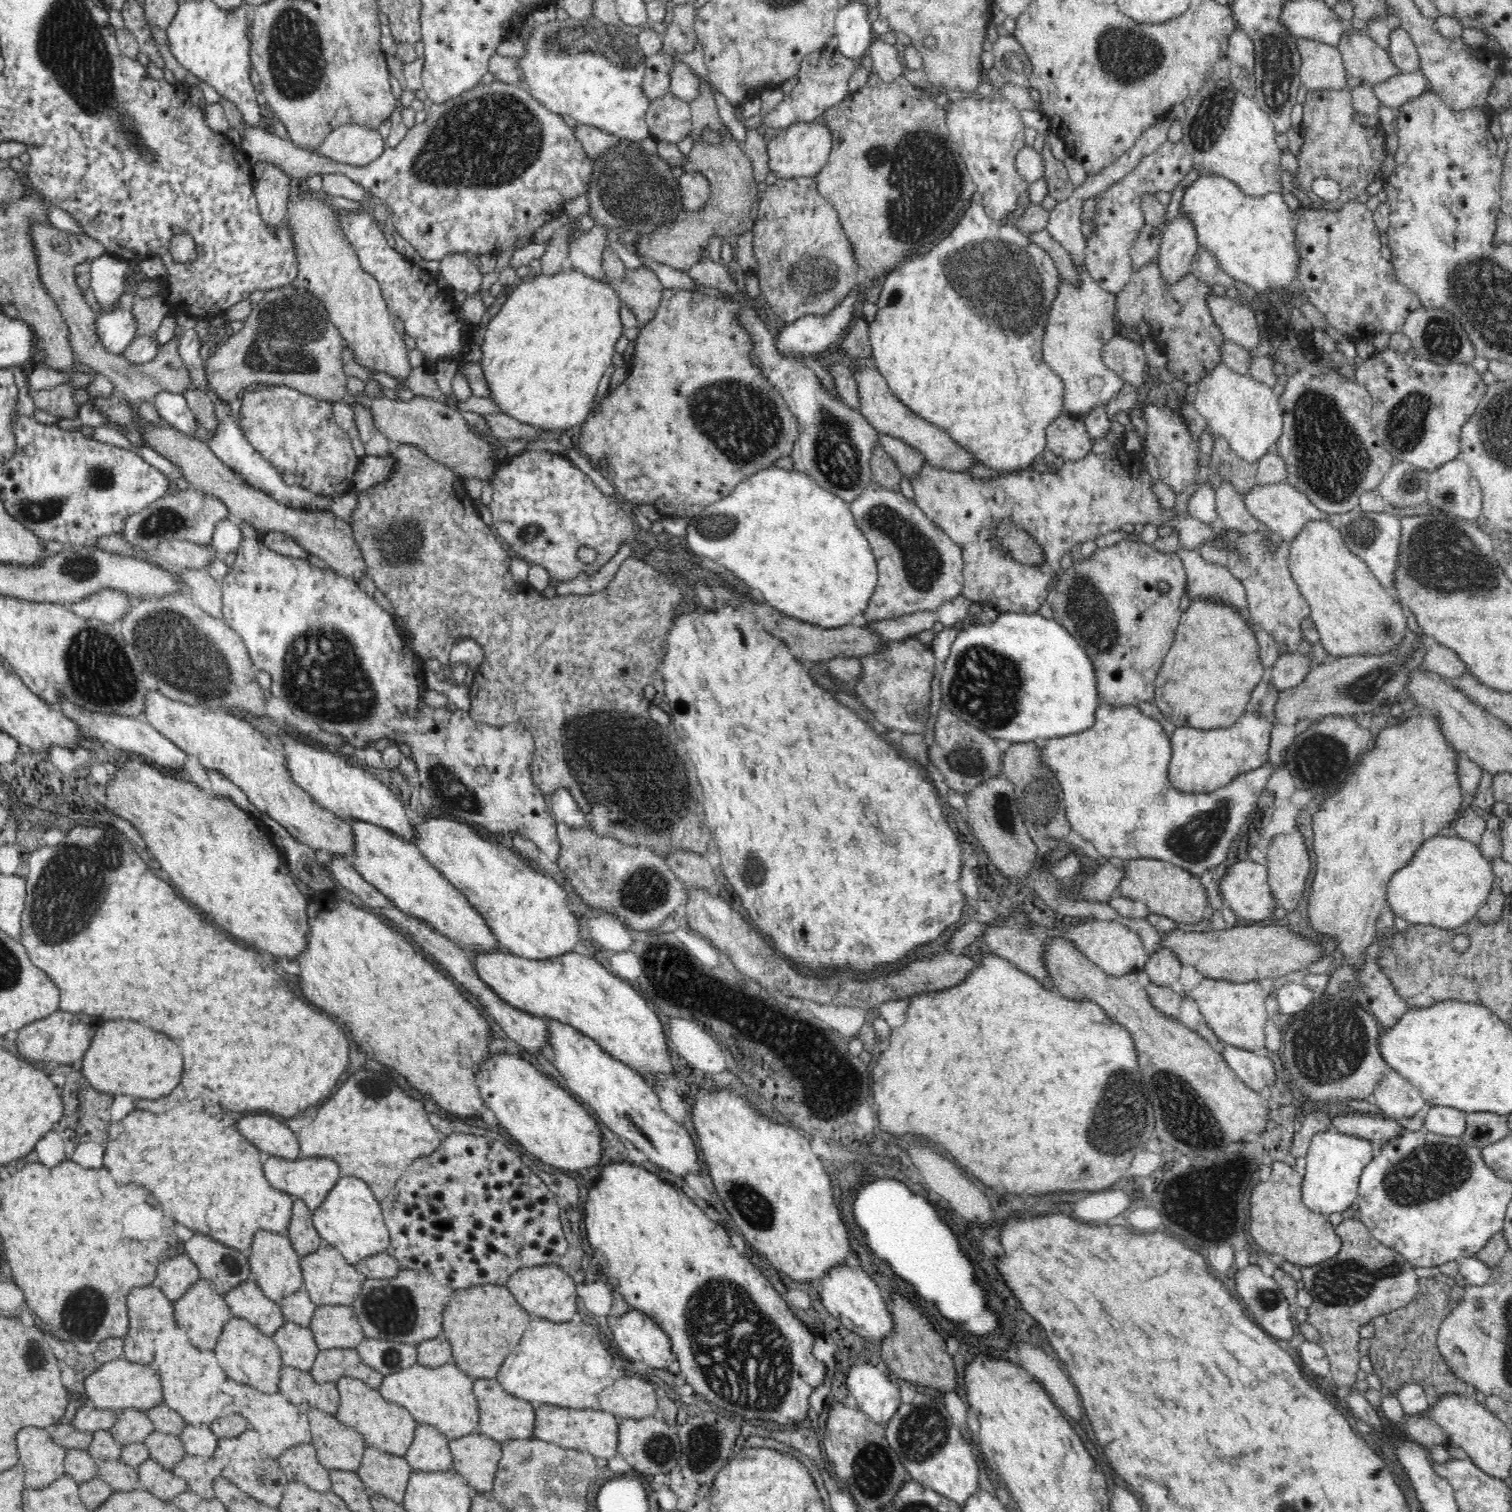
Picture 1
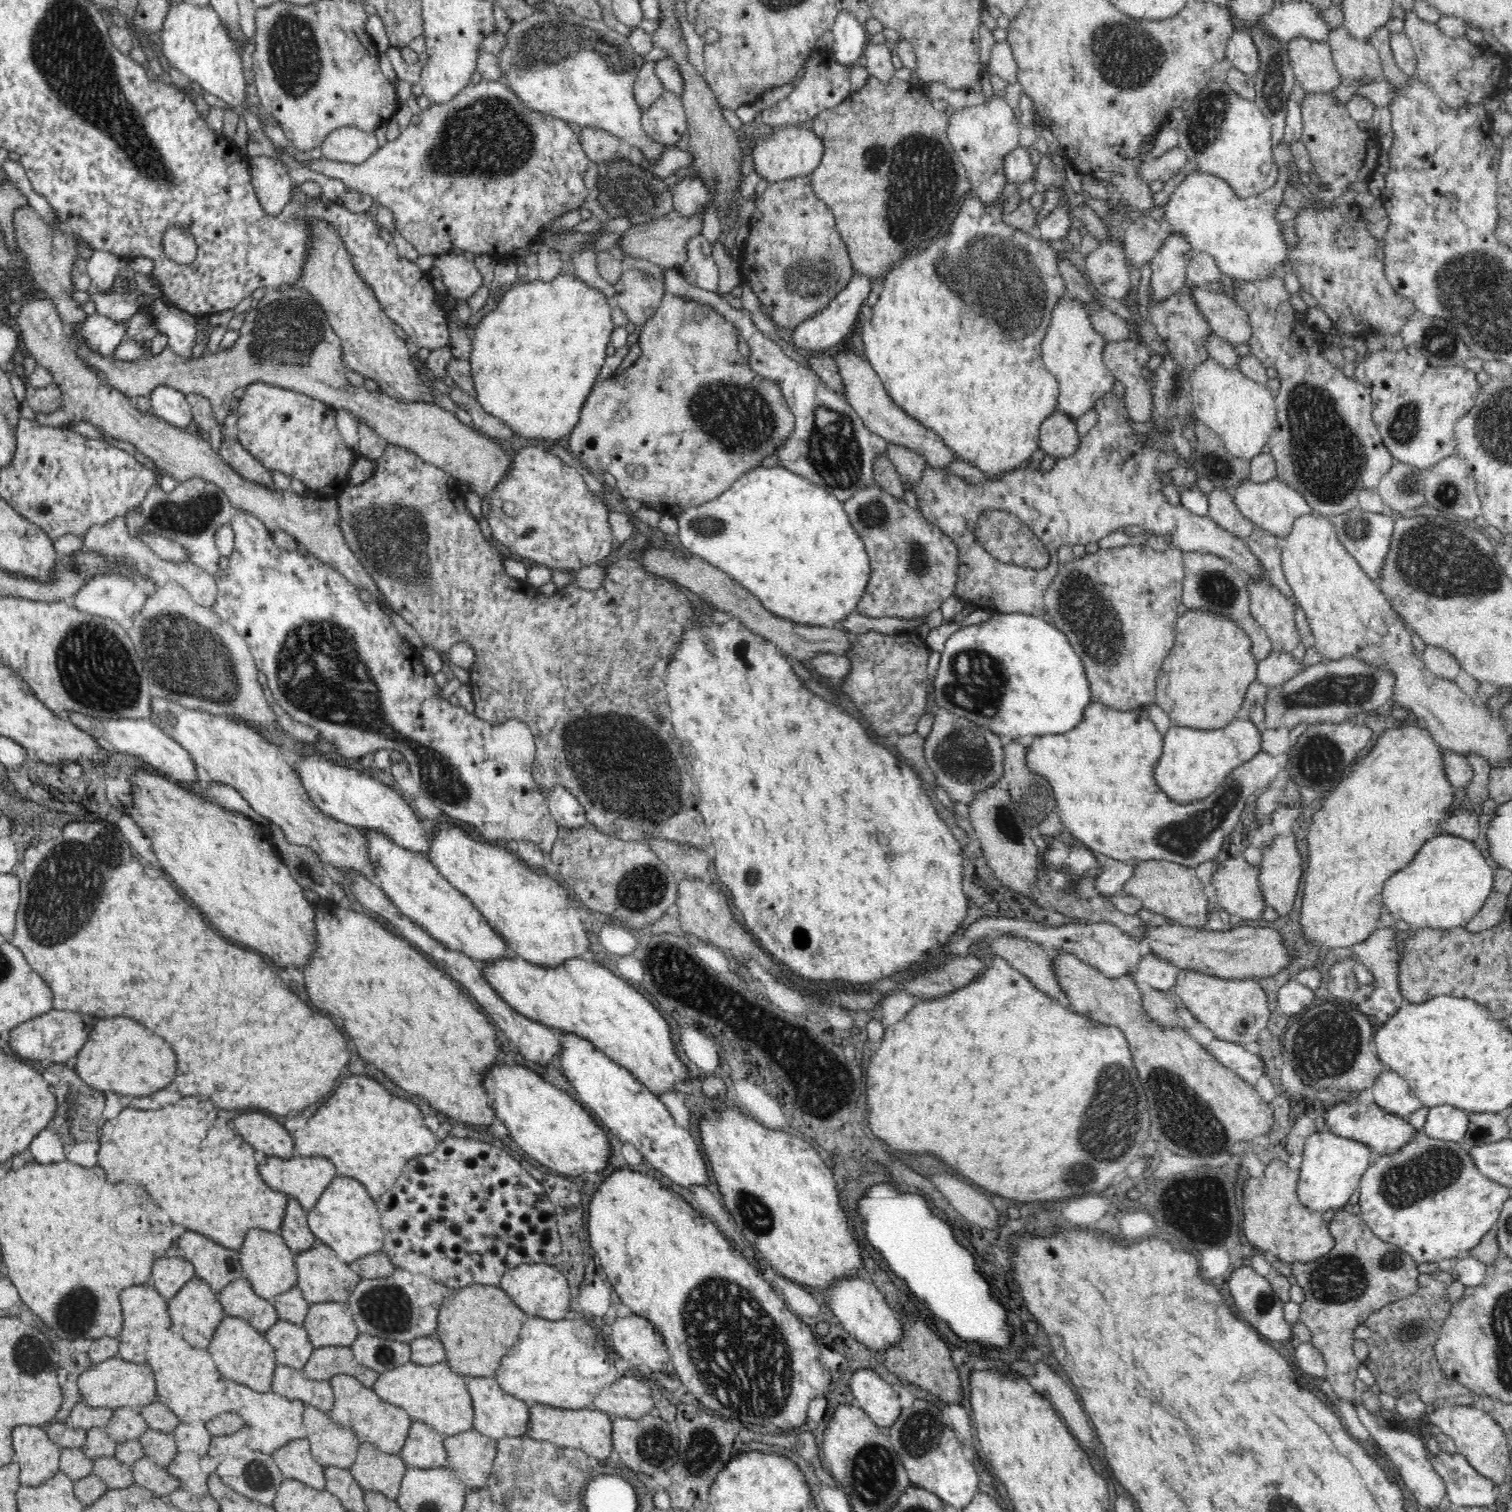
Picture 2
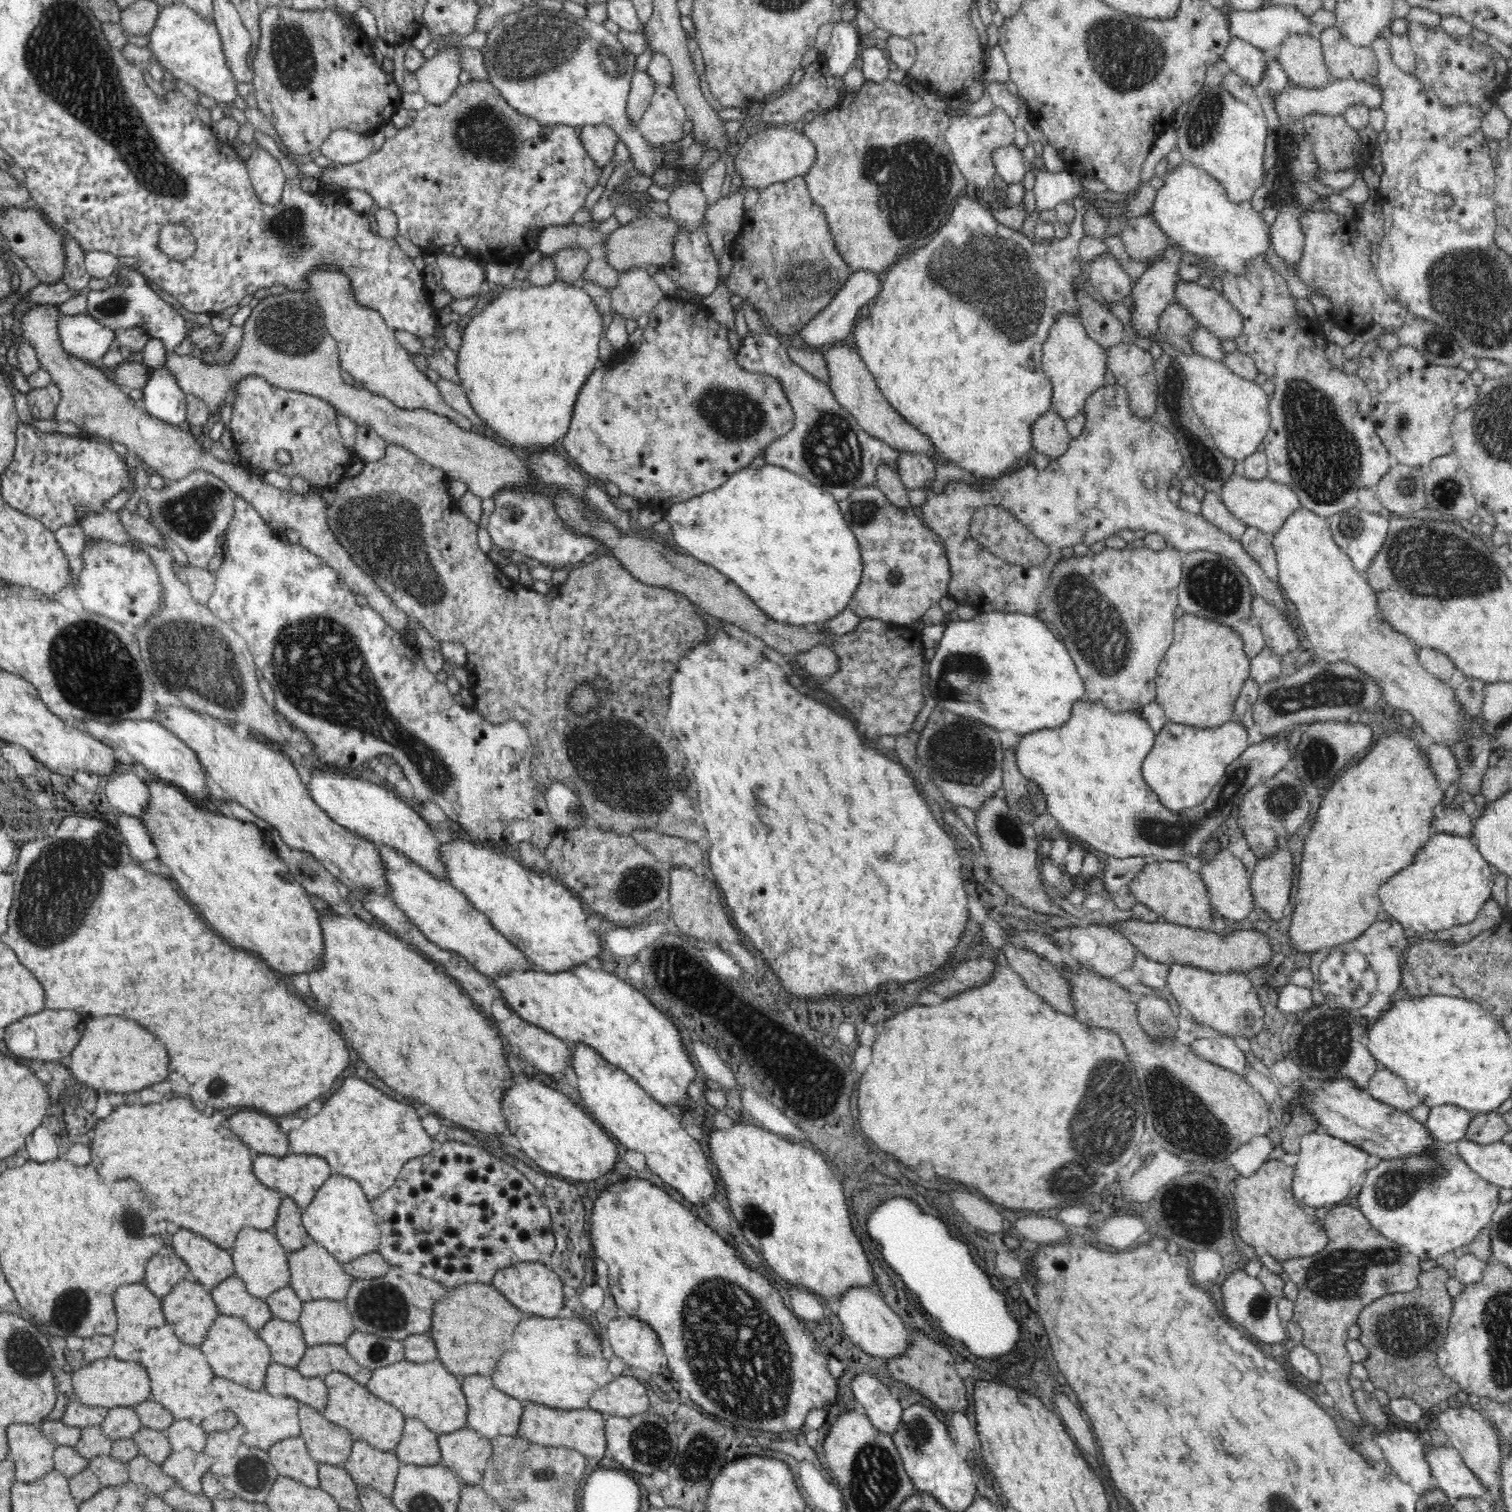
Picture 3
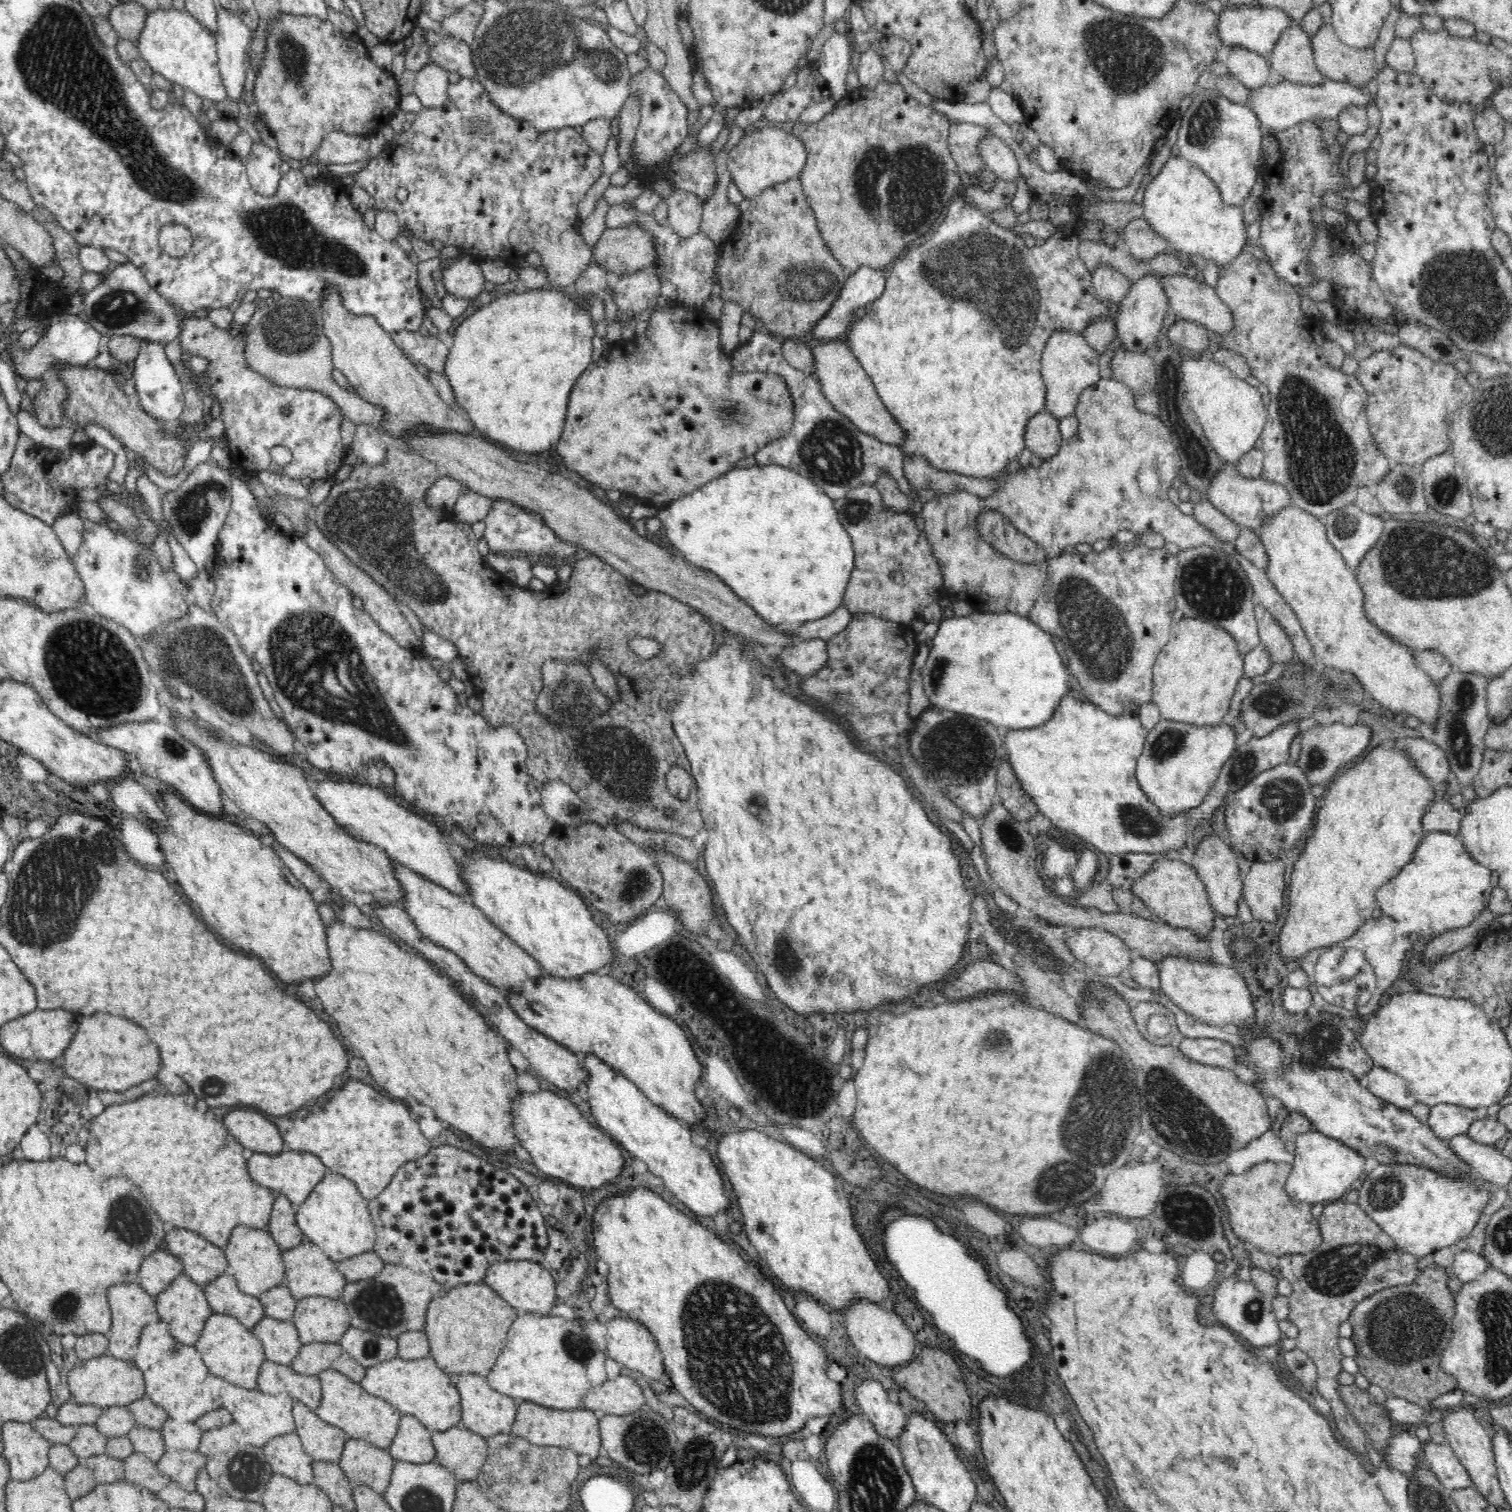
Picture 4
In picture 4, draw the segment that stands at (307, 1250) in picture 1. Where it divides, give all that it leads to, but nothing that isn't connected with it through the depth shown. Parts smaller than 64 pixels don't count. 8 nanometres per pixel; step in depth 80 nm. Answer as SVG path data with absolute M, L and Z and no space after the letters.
M277 1194L274 1199L267 1231L282 1251L300 1246L306 1241L297 1224L296 1207L284 1195Z

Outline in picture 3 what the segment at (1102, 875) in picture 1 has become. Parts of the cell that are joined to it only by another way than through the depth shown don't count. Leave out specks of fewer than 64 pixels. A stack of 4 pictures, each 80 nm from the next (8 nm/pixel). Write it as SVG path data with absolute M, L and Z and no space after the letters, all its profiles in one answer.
M1146 857L1106 858L1103 872L1104 889L1109 893L1129 886L1150 859Z

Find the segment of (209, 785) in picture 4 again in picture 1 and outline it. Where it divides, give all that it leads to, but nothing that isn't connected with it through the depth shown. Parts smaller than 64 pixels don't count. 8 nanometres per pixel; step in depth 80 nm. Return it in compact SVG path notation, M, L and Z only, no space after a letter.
M60 697L59 703L65 715L71 718L90 737L110 742L123 752L132 752L144 756L145 762L149 764L160 764L160 766L174 768L174 770L184 768L186 752L180 750L169 738L160 734L142 715L125 717L118 714L90 712L86 708L76 705L70 699L66 699L66 697Z

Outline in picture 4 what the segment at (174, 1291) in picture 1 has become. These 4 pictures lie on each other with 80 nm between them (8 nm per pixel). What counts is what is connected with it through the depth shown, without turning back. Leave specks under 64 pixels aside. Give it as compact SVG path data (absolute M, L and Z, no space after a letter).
M160 1247L142 1260L137 1282L150 1296L155 1297L183 1273L184 1266L178 1257Z

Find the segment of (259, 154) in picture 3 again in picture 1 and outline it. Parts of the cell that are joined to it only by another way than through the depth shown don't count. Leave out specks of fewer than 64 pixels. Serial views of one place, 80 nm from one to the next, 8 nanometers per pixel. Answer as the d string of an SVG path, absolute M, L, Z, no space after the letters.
M268 162L252 164L252 181L260 216L271 228L286 223L291 177Z

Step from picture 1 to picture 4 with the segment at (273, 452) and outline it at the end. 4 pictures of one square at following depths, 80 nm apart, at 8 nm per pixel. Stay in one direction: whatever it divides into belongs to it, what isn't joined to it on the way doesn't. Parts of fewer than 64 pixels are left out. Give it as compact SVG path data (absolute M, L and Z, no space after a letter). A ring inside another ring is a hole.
M182 314L183 321L180 322L180 334L179 339L181 340L181 350L182 352L190 352L192 356L201 356L202 358L207 358L209 360L209 367L203 371L200 375L206 379L206 385L208 385L208 391L210 394L213 394L217 401L222 404L223 411L220 415L222 415L222 419L224 419L224 434L225 434L225 442L223 447L225 447L229 452L229 457L232 460L232 466L236 466L240 471L246 474L254 474L260 470L270 470L270 471L281 471L286 472L290 477L294 479L301 479L303 476L309 476L312 480L328 480L331 478L332 474L340 468L340 465L343 463L345 458L345 448L342 445L341 437L340 437L340 426L342 426L342 418L343 414L340 410L340 407L332 401L332 399L328 398L325 394L318 392L317 390L306 390L305 388L290 388L290 387L282 387L277 386L273 382L270 382L270 379L267 379L265 376L258 374L252 367L248 366L246 357L244 356L245 349L245 337L232 337L229 335L228 329L223 330L219 327L216 327L208 317L204 317L203 319L197 318L192 315ZM274 446L284 446L284 448L288 448L290 452L292 452L292 459L289 464L286 466L278 466L270 457L270 450L274 448Z

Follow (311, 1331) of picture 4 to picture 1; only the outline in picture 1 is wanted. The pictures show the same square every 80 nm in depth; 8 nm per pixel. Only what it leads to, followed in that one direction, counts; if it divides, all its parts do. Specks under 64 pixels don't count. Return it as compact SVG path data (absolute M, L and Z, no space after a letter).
M338 1304L316 1305L309 1328L319 1350L356 1349L366 1337L354 1309Z

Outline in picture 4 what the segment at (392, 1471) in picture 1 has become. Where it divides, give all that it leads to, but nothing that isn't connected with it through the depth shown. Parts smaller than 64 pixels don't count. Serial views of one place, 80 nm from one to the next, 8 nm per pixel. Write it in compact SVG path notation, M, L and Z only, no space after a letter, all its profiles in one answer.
M348 1439L338 1465L353 1484L368 1485L383 1493L390 1484L395 1460L387 1449L375 1447L362 1439Z

